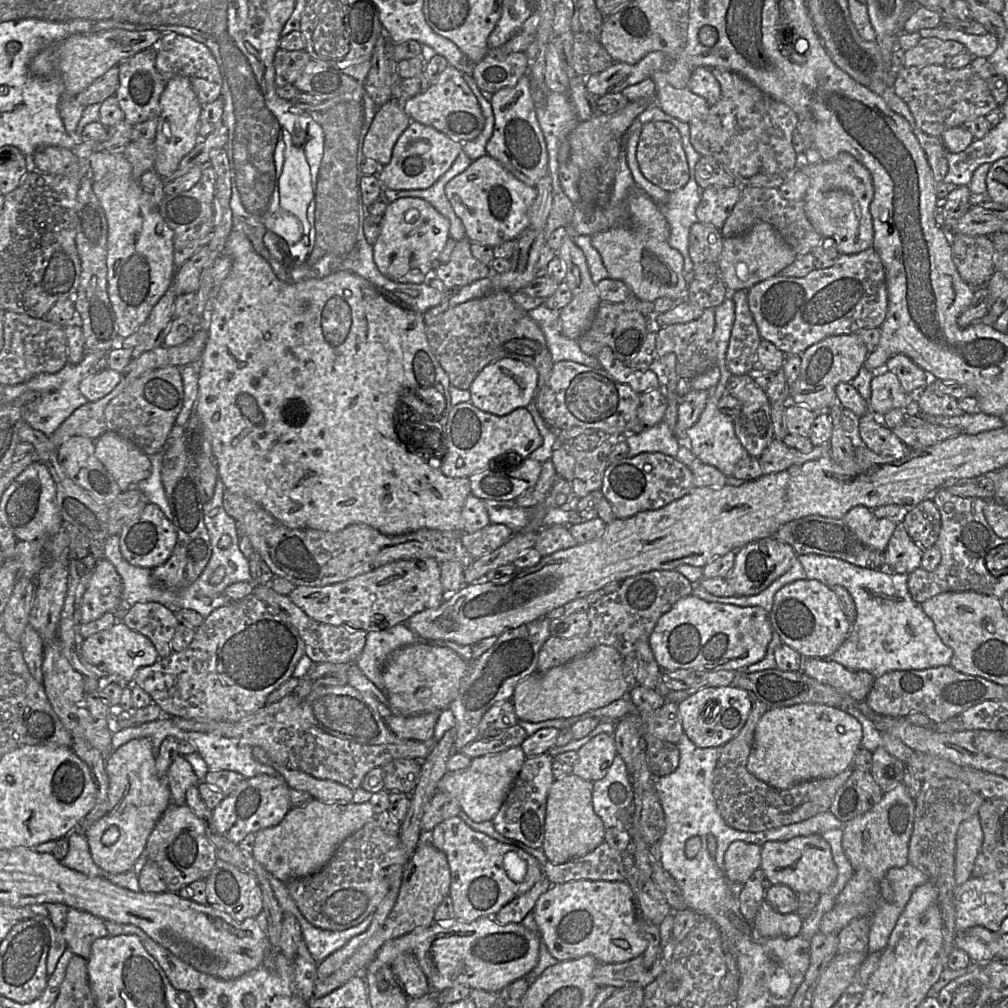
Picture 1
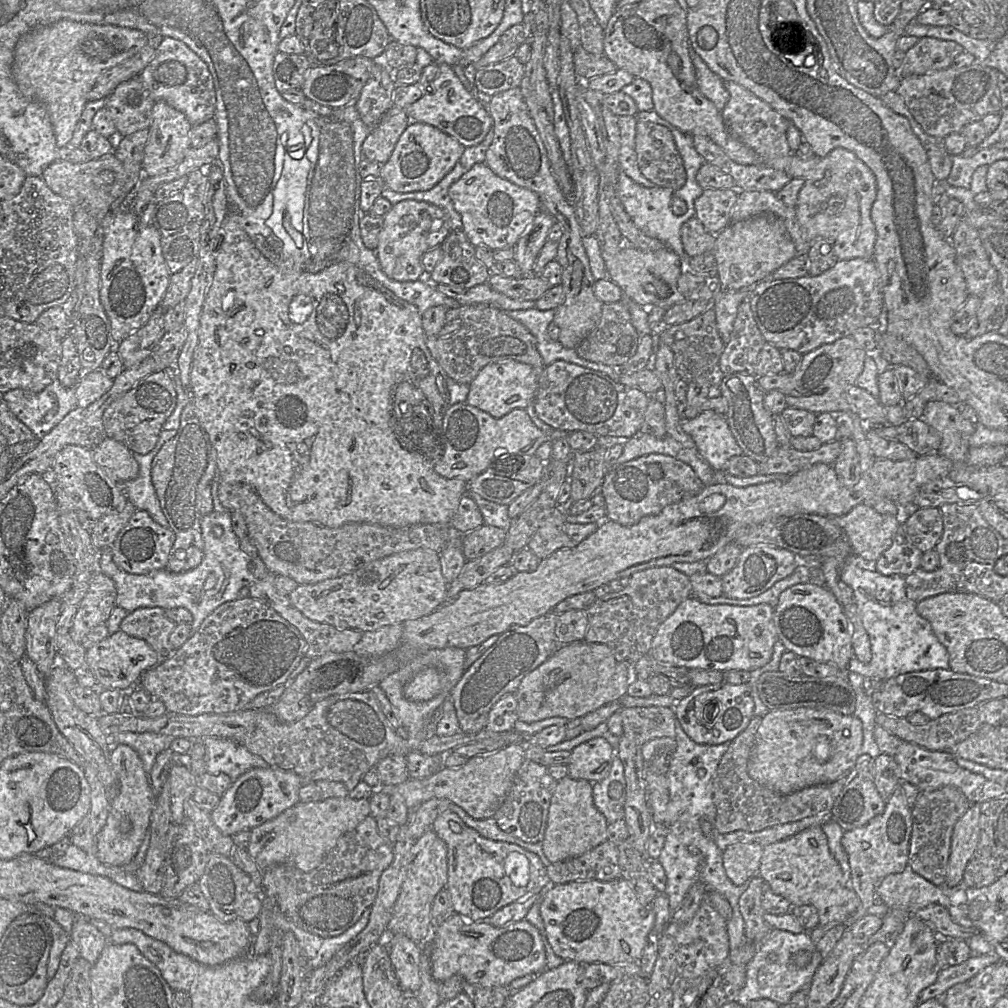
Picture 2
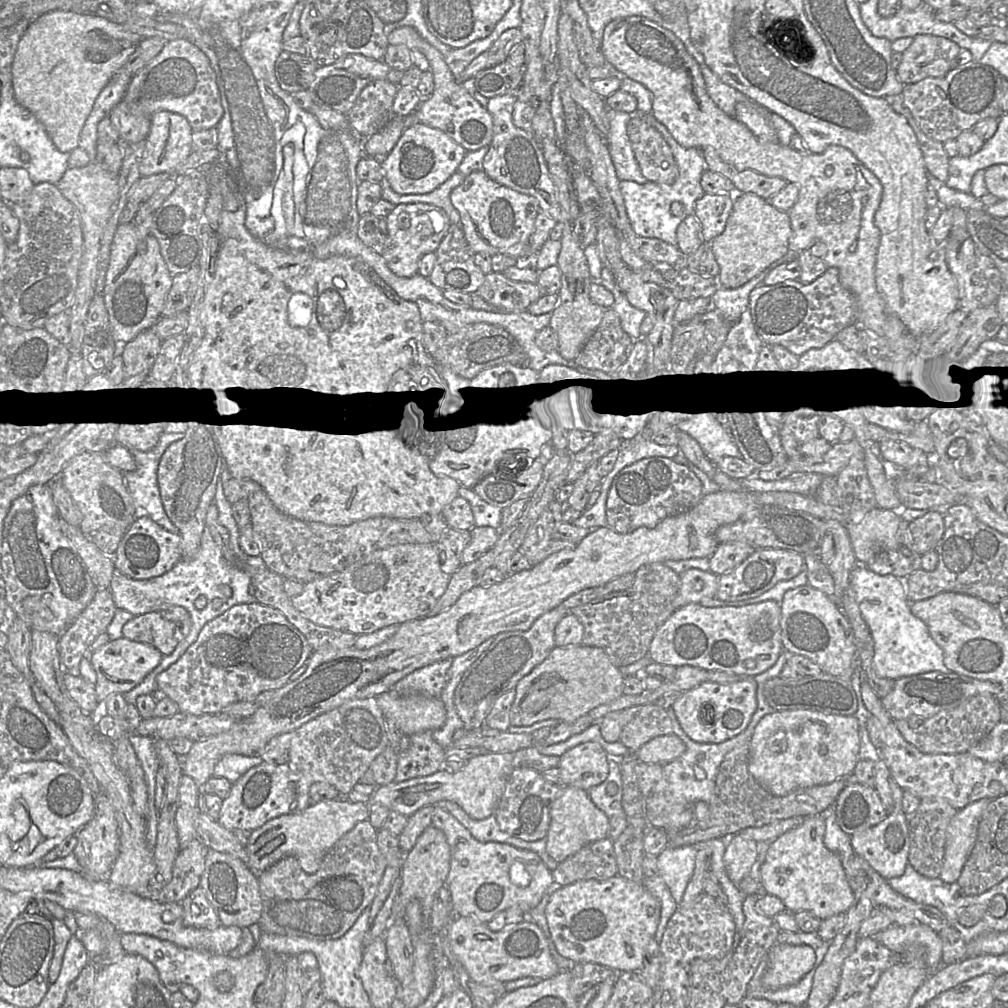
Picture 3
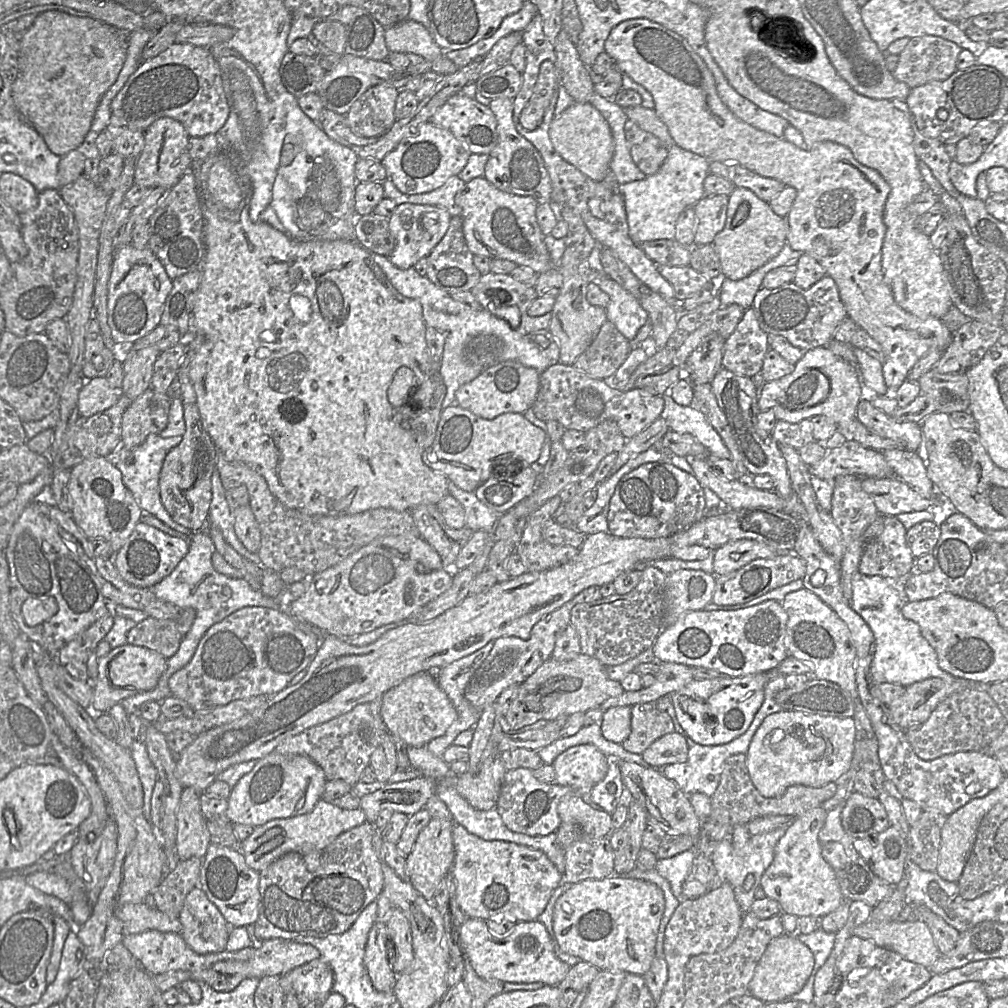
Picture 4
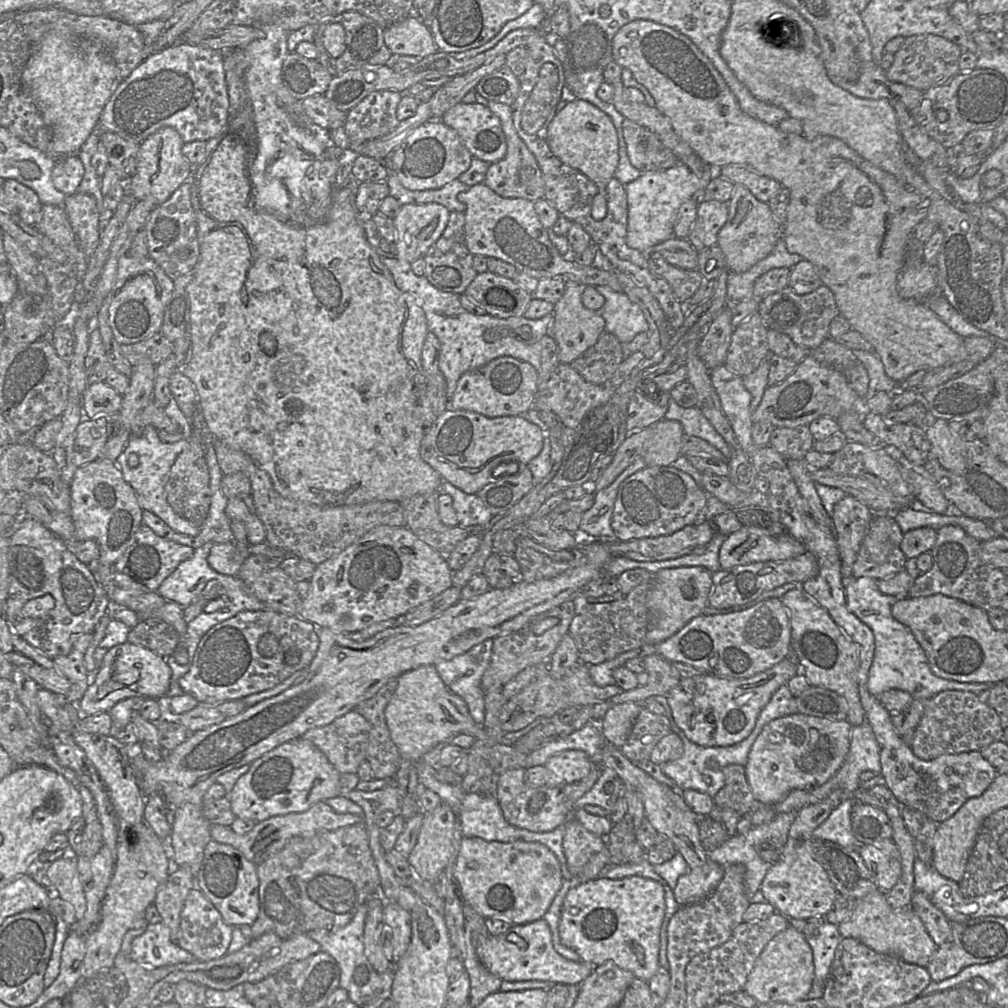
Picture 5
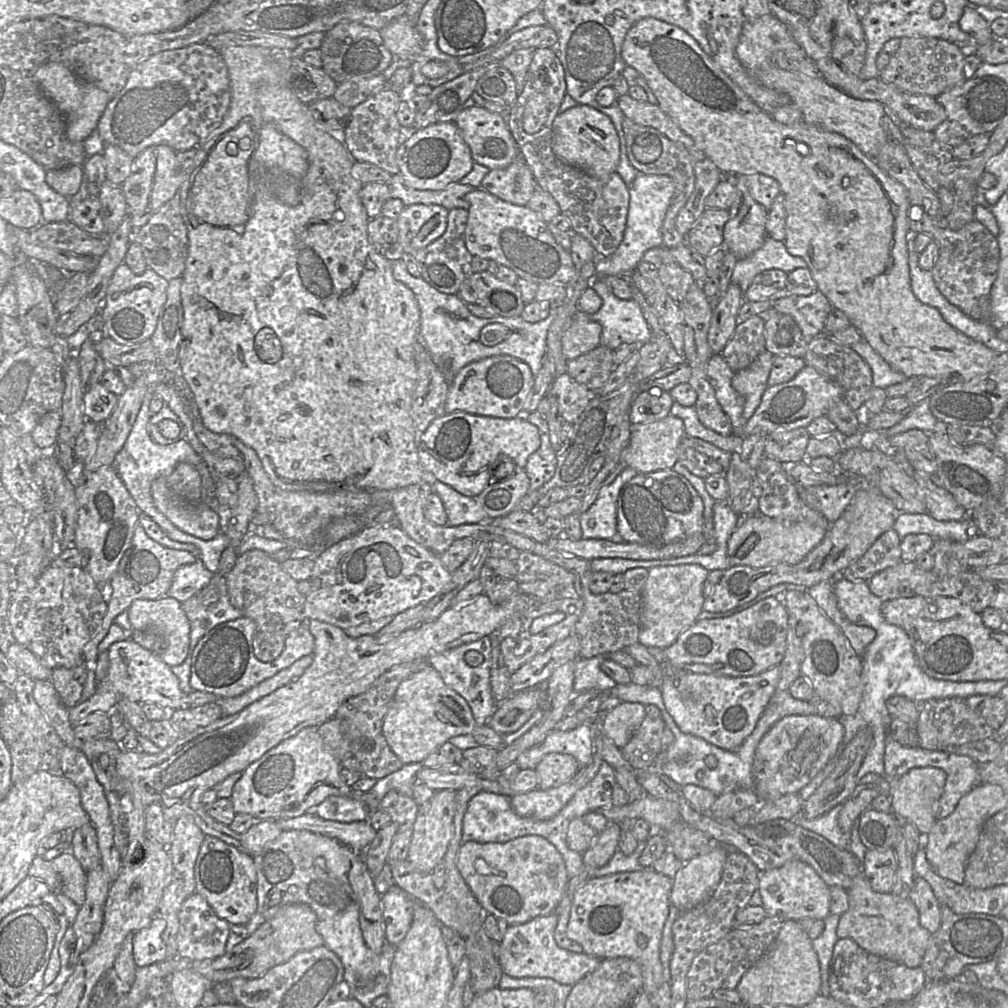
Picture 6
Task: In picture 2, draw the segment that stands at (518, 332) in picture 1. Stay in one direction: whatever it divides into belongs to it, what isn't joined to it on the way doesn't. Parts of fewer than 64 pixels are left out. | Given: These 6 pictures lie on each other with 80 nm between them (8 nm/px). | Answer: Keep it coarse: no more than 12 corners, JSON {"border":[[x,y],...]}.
{"border":[[482,303],[447,310],[426,345],[470,385],[502,361],[545,365],[535,337]]}

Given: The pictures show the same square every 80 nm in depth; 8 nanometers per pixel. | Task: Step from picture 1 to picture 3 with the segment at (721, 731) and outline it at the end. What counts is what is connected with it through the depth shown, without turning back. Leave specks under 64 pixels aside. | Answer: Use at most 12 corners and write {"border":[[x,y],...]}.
{"border":[[752,678],[706,681],[672,709],[695,742],[743,732],[757,708]]}

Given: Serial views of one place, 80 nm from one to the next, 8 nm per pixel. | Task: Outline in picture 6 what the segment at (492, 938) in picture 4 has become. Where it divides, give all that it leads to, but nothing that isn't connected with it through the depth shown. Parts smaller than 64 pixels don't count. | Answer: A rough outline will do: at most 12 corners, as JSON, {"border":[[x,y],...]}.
{"border":[[556,913],[509,925],[497,959],[514,978],[575,985],[599,965],[560,948]]}

